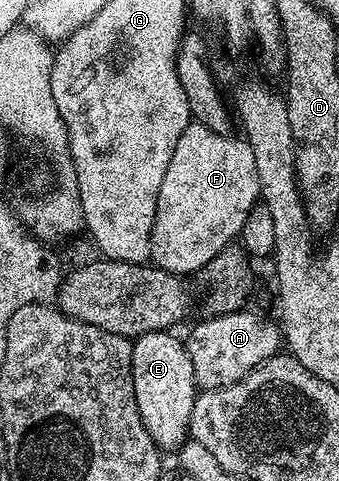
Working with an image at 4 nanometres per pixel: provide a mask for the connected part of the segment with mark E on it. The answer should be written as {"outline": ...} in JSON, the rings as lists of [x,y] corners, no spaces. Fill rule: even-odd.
{"outline":[[[160,330],[132,339],[131,376],[135,384],[135,404],[139,404],[139,416],[151,440],[162,452],[180,450],[189,438],[191,408],[195,408],[199,393],[195,372],[191,368],[191,356],[187,356],[184,341],[175,335]]]}

